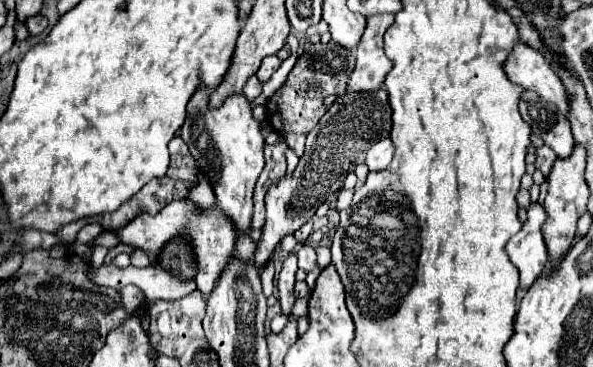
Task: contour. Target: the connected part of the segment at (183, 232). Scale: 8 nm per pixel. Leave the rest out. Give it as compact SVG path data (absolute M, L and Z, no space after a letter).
M187 198L167 204L155 216L149 216L149 214L137 216L127 226L123 226L117 234L121 236L121 242L131 244L131 246L141 248L141 250L151 252L151 254L159 254L163 250L163 246L167 246L171 240L183 238L193 250L193 260L197 266L195 282L197 282L197 290L203 296L209 296L209 292L213 290L223 266L227 264L227 258L233 254L233 248L237 242L237 230L221 208L213 206L213 208L201 210Z

